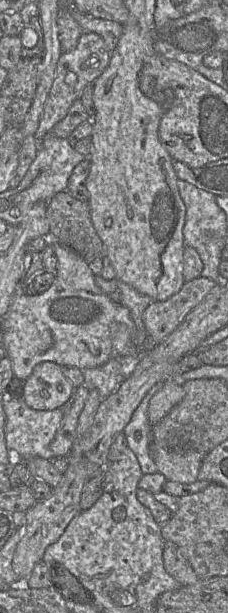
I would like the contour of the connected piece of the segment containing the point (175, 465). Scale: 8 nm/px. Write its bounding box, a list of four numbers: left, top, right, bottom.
[151,443,206,483]

